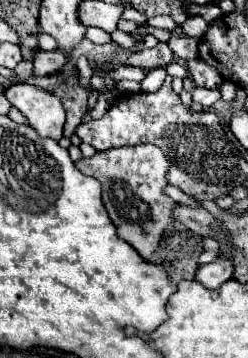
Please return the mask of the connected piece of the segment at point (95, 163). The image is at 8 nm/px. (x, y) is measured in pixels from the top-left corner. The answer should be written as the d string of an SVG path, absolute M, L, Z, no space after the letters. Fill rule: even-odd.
M153 144L111 148L97 152L91 158L81 158L79 162L75 162L75 166L85 176L93 176L101 182L101 198L111 222L117 228L117 236L121 236L145 260L149 260L149 256L159 246L163 228L173 222L173 200L163 194L163 186L167 186L165 176L171 166L163 150Z

